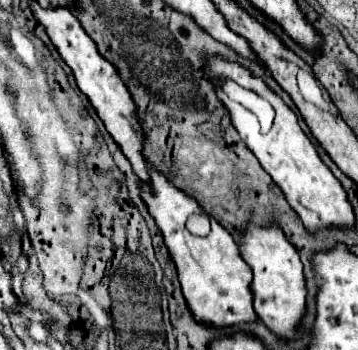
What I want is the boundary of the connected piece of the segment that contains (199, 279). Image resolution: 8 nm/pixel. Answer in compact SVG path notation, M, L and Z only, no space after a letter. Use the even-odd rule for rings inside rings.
M152 167L150 175L150 185L154 193L150 193L146 185L140 185L142 199L146 201L156 225L160 227L164 243L170 249L172 261L176 263L182 293L192 317L196 317L196 321L200 321L202 325L216 329L258 321L258 315L252 309L252 271L246 265L246 261L242 261L232 235L214 219L212 229L206 237L192 235L186 229L186 221L190 215L202 213L202 207L192 197L176 189L158 169Z

